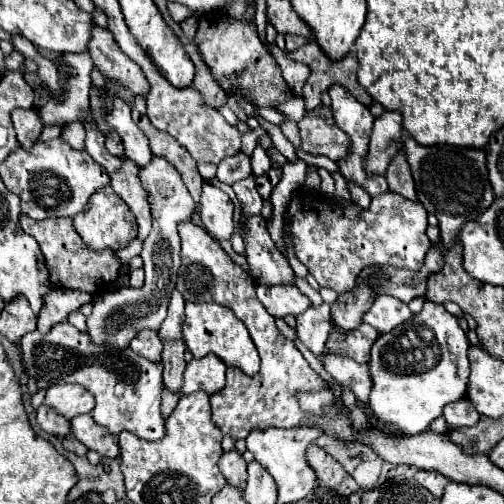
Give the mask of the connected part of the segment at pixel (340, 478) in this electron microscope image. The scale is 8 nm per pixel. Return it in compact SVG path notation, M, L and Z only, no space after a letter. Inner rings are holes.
M310 444L310 448L306 450L306 456L308 456L310 466L318 474L320 486L334 490L346 498L360 490L360 486L354 482L354 478L328 452L324 452L318 444Z

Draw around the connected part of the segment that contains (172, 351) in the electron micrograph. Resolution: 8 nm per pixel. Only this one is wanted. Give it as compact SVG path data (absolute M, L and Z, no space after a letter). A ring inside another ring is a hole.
M164 340L162 376L164 376L164 386L172 392L180 392L180 386L182 386L182 372L186 368L184 352L186 352L184 340Z

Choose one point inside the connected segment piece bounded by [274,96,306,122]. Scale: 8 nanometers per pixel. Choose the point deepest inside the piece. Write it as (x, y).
(293, 109)

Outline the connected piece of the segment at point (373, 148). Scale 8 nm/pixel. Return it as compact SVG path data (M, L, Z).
M398 112L382 114L374 120L368 156L364 160L366 174L384 174L398 144L402 142L402 116Z

